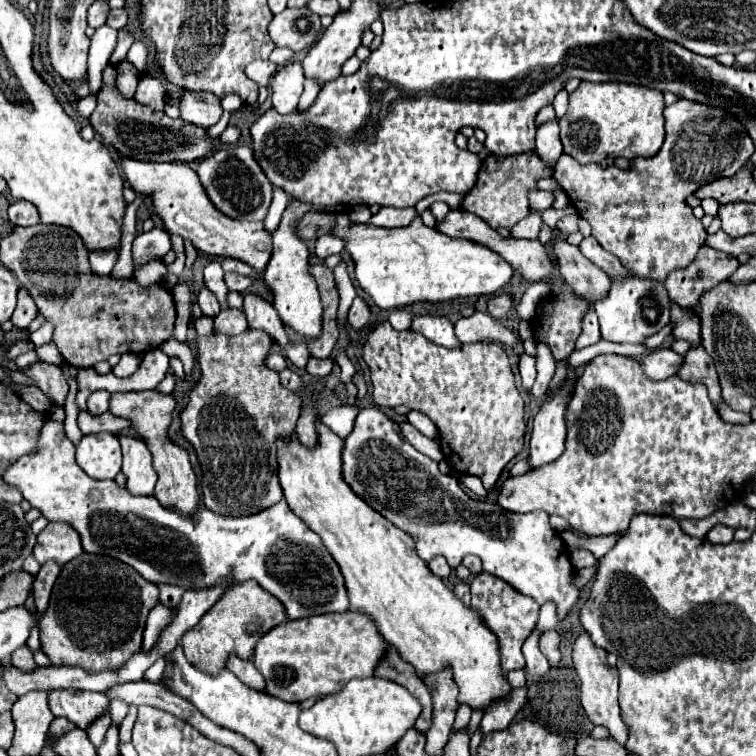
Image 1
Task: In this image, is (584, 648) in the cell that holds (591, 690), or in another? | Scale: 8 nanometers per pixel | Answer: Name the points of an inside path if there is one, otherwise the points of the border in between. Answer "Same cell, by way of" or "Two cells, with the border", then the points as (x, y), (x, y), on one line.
Same cell, by way of (585, 669)

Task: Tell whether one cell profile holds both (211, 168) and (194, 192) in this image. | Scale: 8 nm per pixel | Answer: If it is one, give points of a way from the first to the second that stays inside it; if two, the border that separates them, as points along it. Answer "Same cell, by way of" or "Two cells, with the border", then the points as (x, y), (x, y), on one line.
Two cells, with the border (195, 168), (202, 186), (206, 189), (208, 198), (210, 198), (214, 206), (222, 214), (234, 220), (246, 222), (264, 221)

